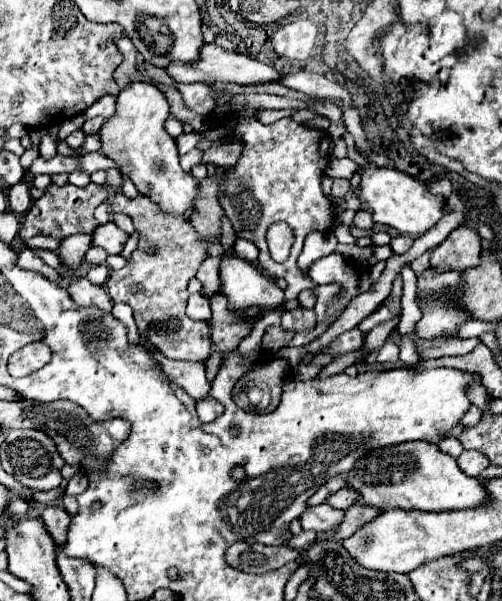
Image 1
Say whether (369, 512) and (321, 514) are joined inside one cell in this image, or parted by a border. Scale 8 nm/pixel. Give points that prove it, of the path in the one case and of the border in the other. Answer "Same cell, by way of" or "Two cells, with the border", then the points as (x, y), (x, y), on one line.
Two cells, with the border (331, 534), (335, 532), (335, 530), (338, 530), (338, 527), (340, 527), (340, 525), (342, 524), (342, 521), (345, 517), (345, 512)

